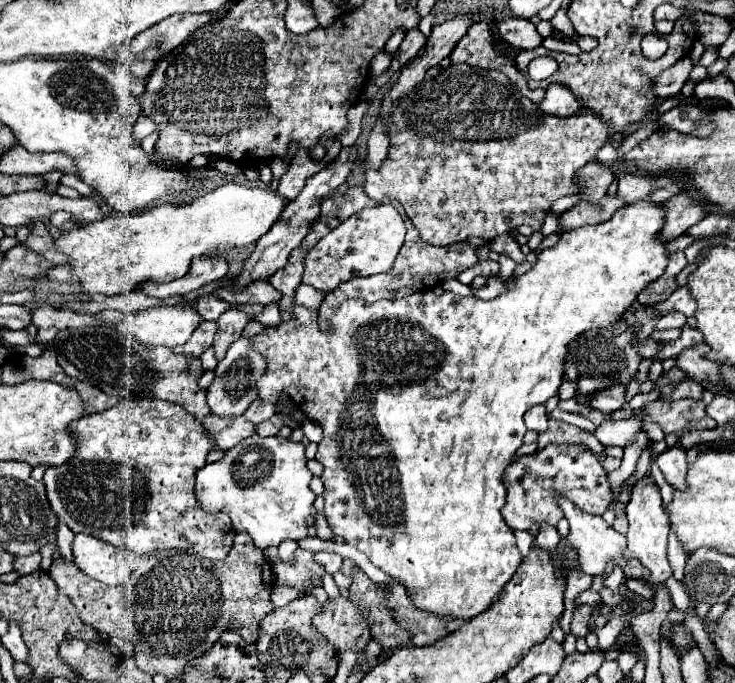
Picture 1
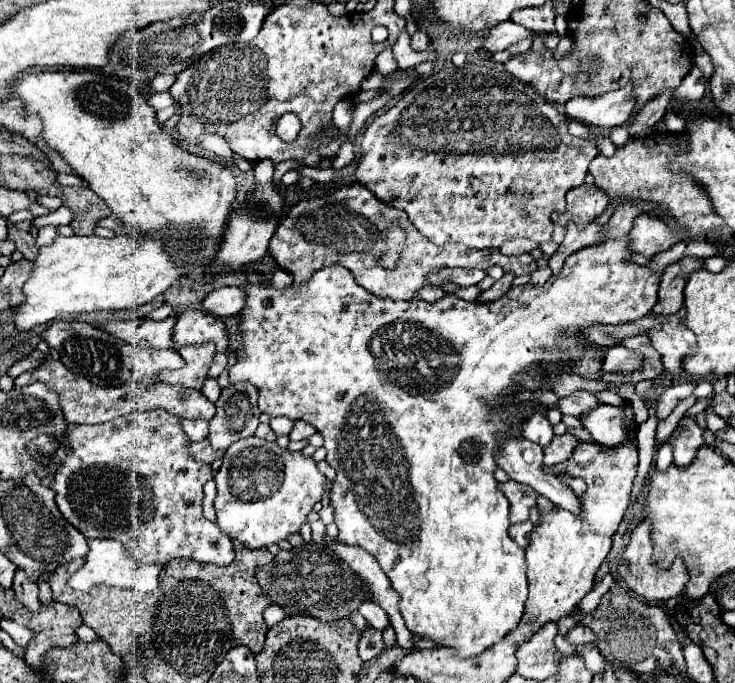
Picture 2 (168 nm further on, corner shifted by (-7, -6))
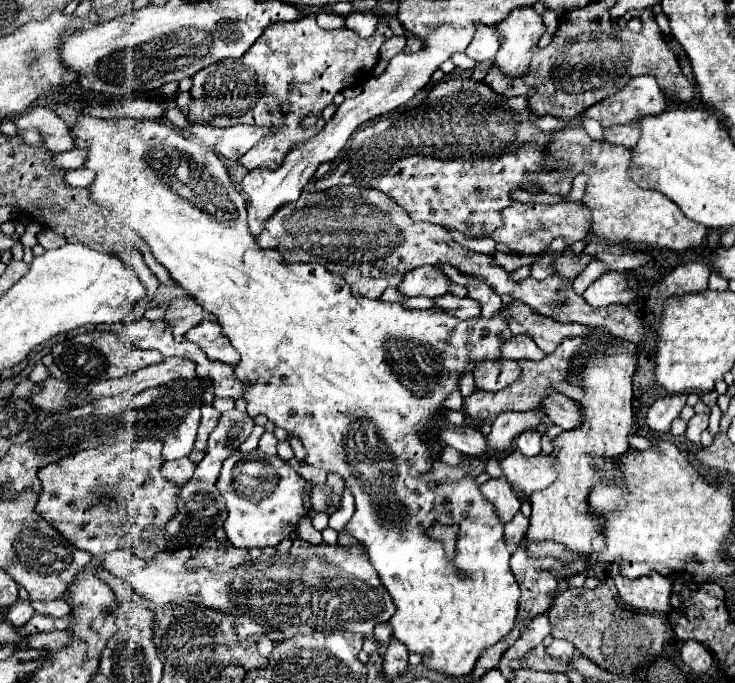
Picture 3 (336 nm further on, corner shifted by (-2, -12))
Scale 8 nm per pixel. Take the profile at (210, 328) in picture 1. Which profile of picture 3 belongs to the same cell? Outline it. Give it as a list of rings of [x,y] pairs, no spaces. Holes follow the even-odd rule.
[[[173,356],[173,358],[165,358],[161,364],[141,368],[123,378],[99,380],[99,382],[83,386],[83,388],[89,392],[89,396],[93,400],[99,400],[105,396],[117,396],[117,394],[141,394],[149,388],[159,388],[159,386],[171,384],[175,380],[193,380],[193,378],[197,378],[195,368],[197,368],[197,364],[193,360]]]

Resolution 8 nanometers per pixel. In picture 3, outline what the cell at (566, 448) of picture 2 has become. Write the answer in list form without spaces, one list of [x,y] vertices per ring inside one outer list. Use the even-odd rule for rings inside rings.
[[[513,450],[501,458],[501,468],[509,482],[517,484],[517,488],[527,496],[547,488],[555,480],[555,466],[551,464],[549,454],[527,458],[519,450]]]

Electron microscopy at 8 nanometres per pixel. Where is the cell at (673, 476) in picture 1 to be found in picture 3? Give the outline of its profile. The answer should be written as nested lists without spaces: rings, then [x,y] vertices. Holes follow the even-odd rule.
[[[695,414],[689,422],[687,422],[687,430],[685,430],[685,440],[689,442],[699,442],[699,436],[703,430],[707,430],[709,424],[709,414]]]

